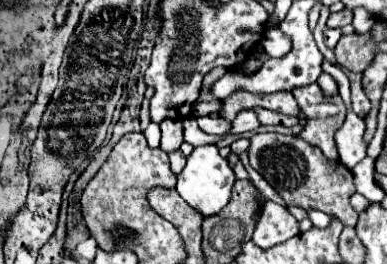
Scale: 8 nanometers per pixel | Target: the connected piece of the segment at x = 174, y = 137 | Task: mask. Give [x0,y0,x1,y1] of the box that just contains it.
[161,120,183,154]

